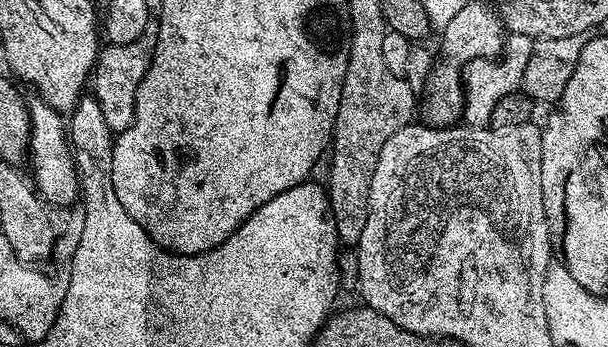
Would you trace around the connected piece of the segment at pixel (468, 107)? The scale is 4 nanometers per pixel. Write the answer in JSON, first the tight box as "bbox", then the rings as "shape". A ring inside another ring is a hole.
{"bbox":[463,33,591,129],"shape":[[[523,33],[509,35],[503,48],[502,61],[486,61],[484,59],[468,60],[463,71],[463,90],[465,93],[465,106],[463,108],[463,119],[468,126],[474,129],[485,129],[489,127],[491,109],[499,105],[503,97],[510,95],[512,91],[518,90],[524,81],[524,74],[527,70],[528,62],[536,54],[543,57],[555,57],[556,60],[576,63],[579,53],[583,53],[583,45],[591,38],[590,33],[575,33],[575,37],[559,37],[558,39],[538,39],[533,40]]]}

